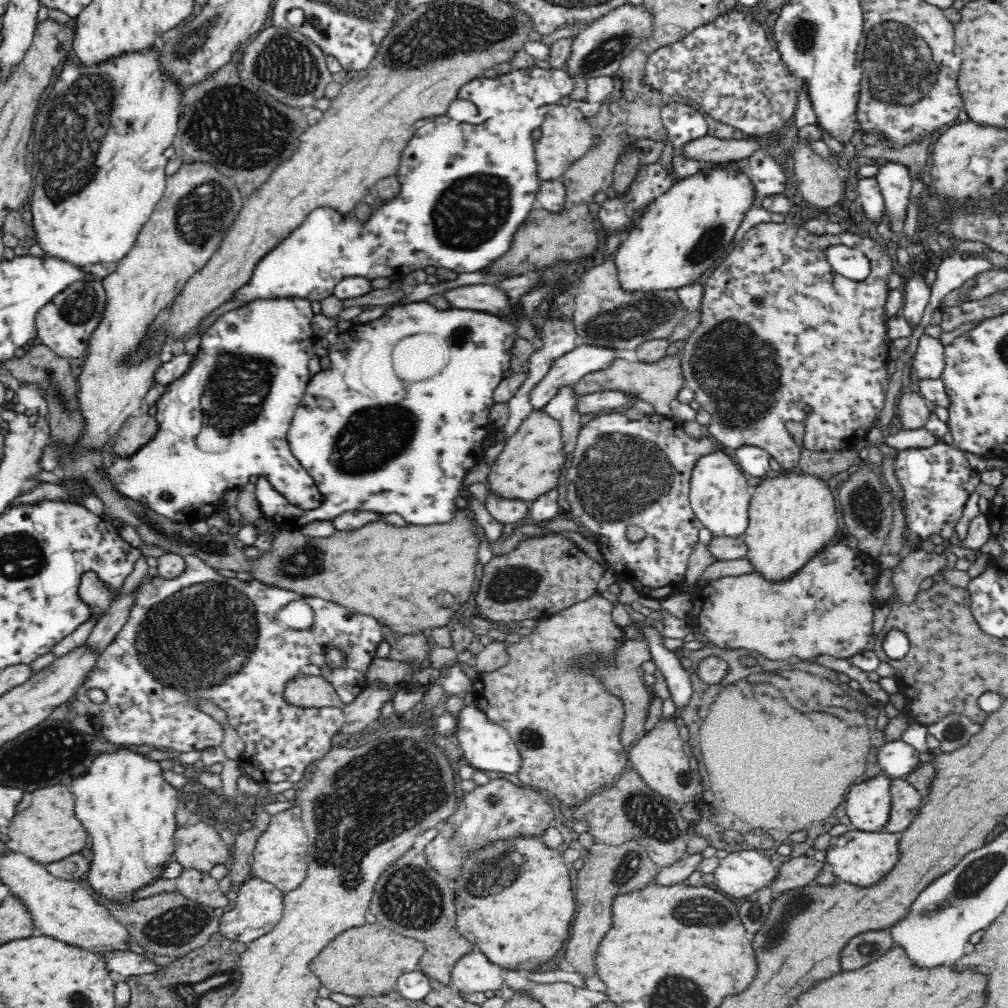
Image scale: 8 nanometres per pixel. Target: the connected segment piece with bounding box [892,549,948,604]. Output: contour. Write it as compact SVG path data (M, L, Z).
M914 550L905 556L892 573L895 595L905 604L912 604L920 592L920 583L930 574L936 574L946 568L946 556Z

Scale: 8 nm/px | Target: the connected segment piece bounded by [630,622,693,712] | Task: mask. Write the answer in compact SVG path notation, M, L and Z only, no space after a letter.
M630 622L630 625L642 631L642 638L648 644L652 659L664 675L670 698L675 702L676 710L680 709L681 712L690 702L693 693L689 671L681 665L676 652L664 648L660 626L643 626L633 622Z

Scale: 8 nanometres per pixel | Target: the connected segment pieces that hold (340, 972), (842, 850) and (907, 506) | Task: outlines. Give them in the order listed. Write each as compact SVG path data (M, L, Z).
M366 924L346 930L331 941L313 962L309 970L332 992L350 996L380 996L394 990L398 976L414 971L425 952L424 943L390 930L387 926Z
M852 829L840 836L833 836L826 849L825 862L837 876L838 881L852 883L861 887L869 887L878 882L894 868L898 862L899 840L894 833L880 831L860 831Z
M940 442L928 448L905 448L897 452L894 473L904 491L904 542L920 546L931 536L941 536L947 544L980 480L978 472L967 462L964 451Z

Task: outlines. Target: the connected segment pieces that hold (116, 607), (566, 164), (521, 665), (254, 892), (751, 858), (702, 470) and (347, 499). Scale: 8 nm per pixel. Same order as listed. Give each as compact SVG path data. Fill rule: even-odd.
M141 585L127 596L118 598L110 610L100 616L85 642L91 650L101 653L113 641L115 634L122 630L123 624L128 620L130 607L136 602L136 594L140 587Z
M562 102L548 108L541 127L542 135L535 142L535 159L541 181L559 179L593 145L593 130L589 121L578 108L570 108L569 102Z
M598 593L593 598L586 600L585 602L578 602L578 604L570 606L560 612L556 612L554 616L549 616L545 619L540 619L540 622L534 627L533 633L524 635L517 643L502 642L506 645L506 651L508 651L508 664L504 664L502 668L498 670L492 670L492 672L480 672L478 673L472 682L472 691L474 702L477 707L486 713L486 717L496 723L508 733L516 746L518 747L519 753L521 754L521 769L517 772L517 777L524 782L524 784L530 784L535 790L542 789L545 792L552 792L558 798L563 801L566 805L573 805L573 803L581 800L584 801L588 798L596 788L611 786L617 781L621 774L629 768L629 753L628 749L622 745L620 730L622 730L622 718L625 716L625 708L623 707L623 700L614 696L611 692L608 692L601 682L598 682L594 676L586 674L586 672L580 672L576 666L578 660L582 660L586 654L592 654L594 658L596 656L602 656L606 660L610 660L613 663L613 654L615 650L624 641L626 641L625 634L622 628L612 621L612 609L613 602L607 601L603 596Z
M254 876L247 878L235 889L238 889L237 898L219 918L218 934L232 942L250 943L268 934L280 922L285 893L273 884Z
M754 848L728 853L714 869L714 888L730 898L751 898L756 891L768 887L777 875L778 867Z
M724 451L708 453L695 464L690 480L689 502L695 517L714 537L743 538L749 524L748 508L751 502L748 482Z
M414 301L402 305L394 305L388 307L379 318L370 321L367 324L353 324L351 328L339 334L337 341L329 348L329 359L331 362L328 370L318 372L304 394L304 400L300 402L298 410L294 412L294 418L290 422L290 432L286 436L286 441L290 445L290 451L299 461L302 468L307 474L316 480L315 486L318 486L320 494L322 494L322 504L314 510L302 510L298 506L292 506L286 498L274 490L274 487L268 482L268 478L259 477L255 484L255 494L260 505L263 516L270 522L274 522L277 529L301 530L306 524L316 522L316 520L332 520L336 516L340 516L342 512L348 510L370 510L370 512L380 512L380 514L402 514L406 518L406 522L412 524L438 524L438 522L448 522L454 512L456 512L456 500L458 496L462 496L464 490L463 480L468 471L476 466L484 457L483 445L488 436L494 432L496 426L488 414L495 404L492 398L494 390L504 378L503 372L511 368L511 356L513 355L513 346L515 343L516 329L515 322L511 316L494 316L487 312L478 312L477 310L462 310L450 308L450 310L438 310L428 301ZM360 339L364 339L364 350L372 350L372 358L370 362L374 362L374 366L370 368L378 368L378 370L370 370L374 378L372 385L366 385L364 388L354 384L354 388L350 388L350 384L346 382L346 368L348 368L348 358L350 358L350 349L353 344ZM318 398L330 398L333 402L333 409L324 411L318 408Z

